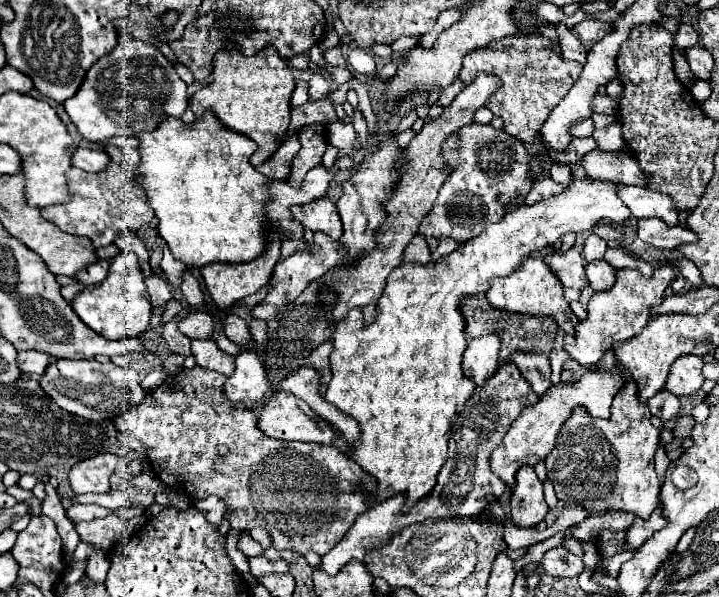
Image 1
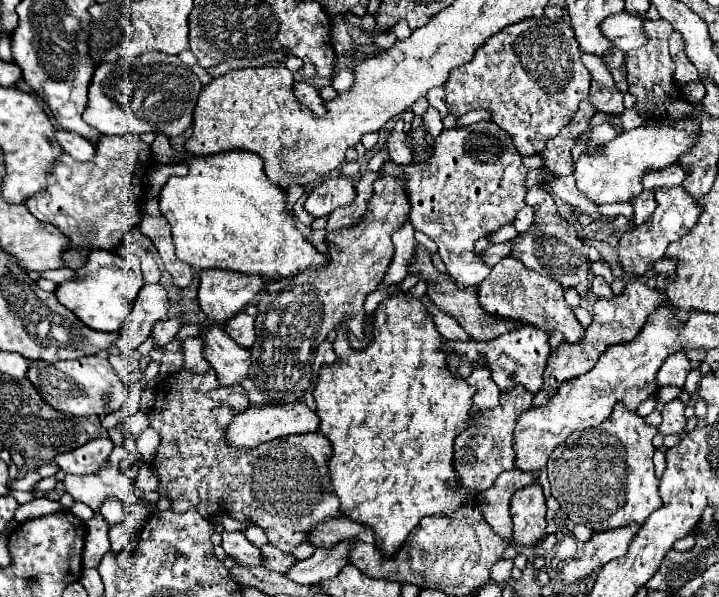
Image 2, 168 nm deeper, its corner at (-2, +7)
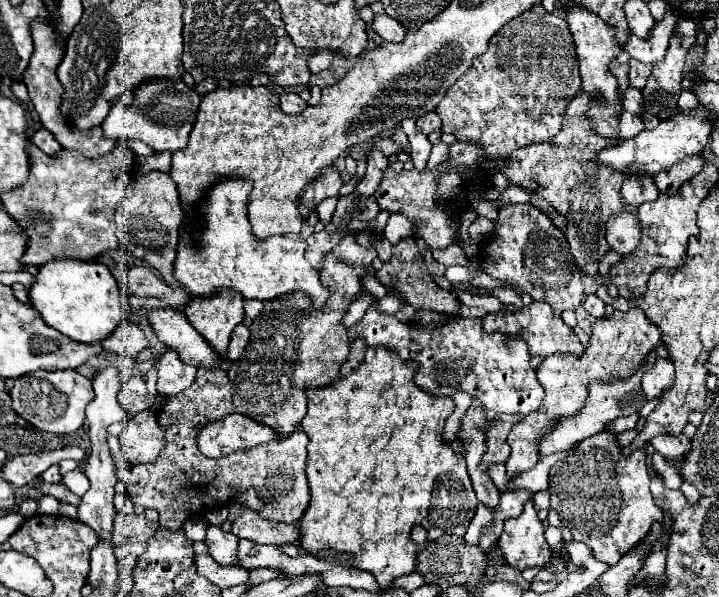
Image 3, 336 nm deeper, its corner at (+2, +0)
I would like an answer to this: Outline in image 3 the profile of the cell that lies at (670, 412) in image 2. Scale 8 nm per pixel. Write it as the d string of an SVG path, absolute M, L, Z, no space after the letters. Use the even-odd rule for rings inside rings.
M657 434L657 436L651 440L651 444L653 444L653 448L655 448L663 458L667 458L669 462L673 462L675 458L681 458L685 452L689 452L691 440L689 440L685 434L677 434L677 436Z

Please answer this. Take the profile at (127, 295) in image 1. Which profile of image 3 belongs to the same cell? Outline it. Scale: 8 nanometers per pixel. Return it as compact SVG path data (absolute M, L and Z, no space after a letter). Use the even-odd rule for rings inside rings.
M69 258L45 264L37 274L37 282L29 288L29 298L33 308L45 318L45 324L85 344L97 344L103 338L109 338L125 316L131 314L115 276L105 264L99 262Z

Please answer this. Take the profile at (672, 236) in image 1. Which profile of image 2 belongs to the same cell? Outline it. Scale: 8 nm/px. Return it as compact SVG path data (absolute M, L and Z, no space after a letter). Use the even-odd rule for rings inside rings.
M654 190L643 191L639 197L635 197L635 199L631 199L631 205L633 205L633 209L635 209L635 217L633 217L633 225L643 225L651 215L653 215L653 211L655 211L655 207L657 207L657 203L655 203L654 199Z

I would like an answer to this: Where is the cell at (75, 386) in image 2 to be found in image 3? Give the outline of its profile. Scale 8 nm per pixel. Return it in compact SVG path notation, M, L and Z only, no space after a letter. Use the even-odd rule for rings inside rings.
M57 370L57 372L33 372L13 380L11 388L13 408L21 414L29 424L57 434L69 434L83 426L85 408L93 400L91 378L75 372L75 370Z

